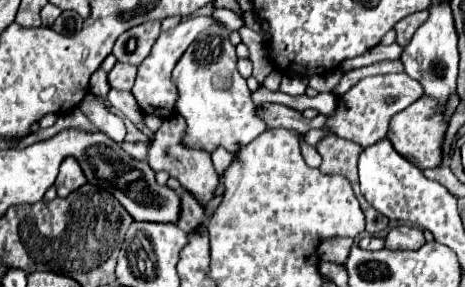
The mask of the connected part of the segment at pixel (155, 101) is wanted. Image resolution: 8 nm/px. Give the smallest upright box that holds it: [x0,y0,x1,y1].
[132,16,218,118]

